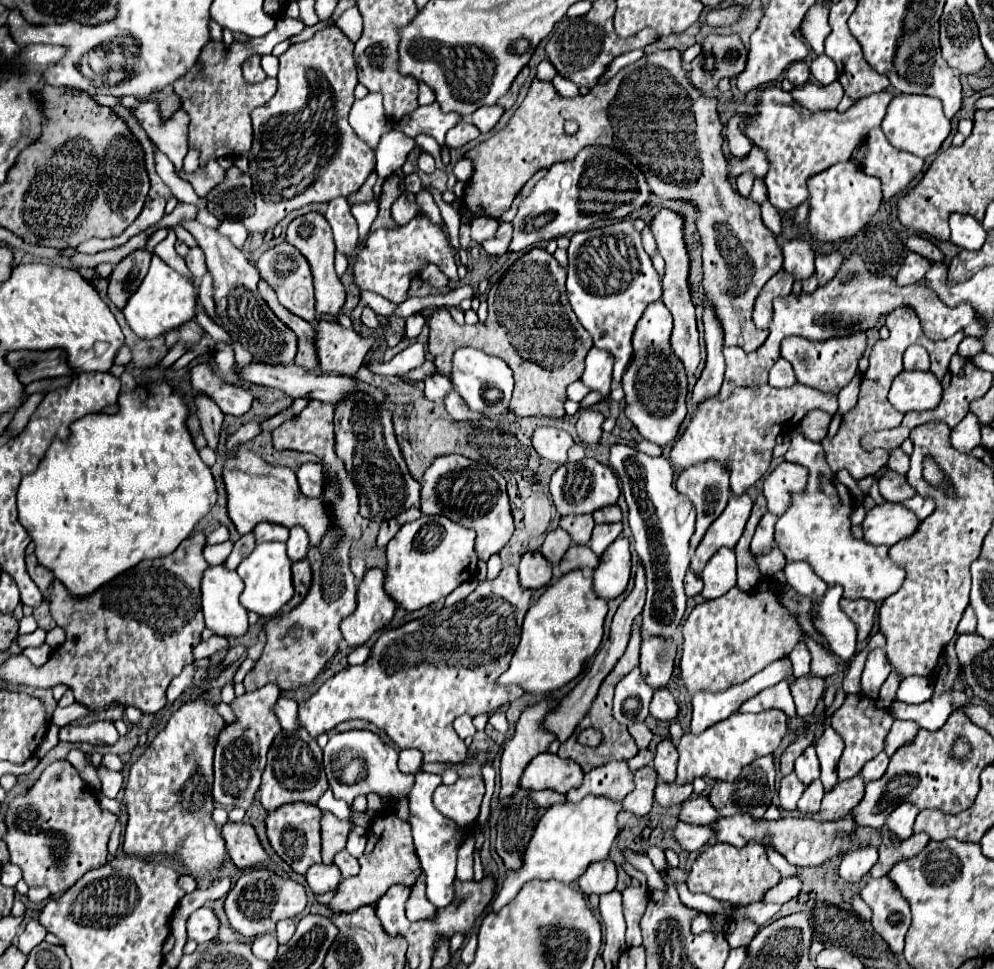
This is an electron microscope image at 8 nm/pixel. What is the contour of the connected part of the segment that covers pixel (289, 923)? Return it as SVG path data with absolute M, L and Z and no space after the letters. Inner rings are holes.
M283 919L283 921L277 923L275 935L277 935L277 941L279 941L279 943L289 941L289 937L293 937L293 933L295 933L295 923L293 923L293 919Z

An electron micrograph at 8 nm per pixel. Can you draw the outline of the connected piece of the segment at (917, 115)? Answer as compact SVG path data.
M895 95L887 109L887 115L881 123L881 129L887 137L887 141L891 145L895 145L895 149L907 151L907 153L913 153L913 155L925 159L939 151L941 143L947 139L947 135L951 131L951 123L943 115L941 101L927 97L927 95Z

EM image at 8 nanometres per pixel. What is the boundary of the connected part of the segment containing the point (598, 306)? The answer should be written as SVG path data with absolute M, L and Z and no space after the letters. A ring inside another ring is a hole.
M619 221L601 229L591 229L591 231L581 231L571 237L571 245L567 249L569 253L569 275L567 275L567 295L569 303L579 319L579 323L591 333L593 345L599 349L609 351L615 357L613 365L613 381L621 383L621 377L631 361L631 337L635 331L635 325L639 317L643 315L645 307L661 297L661 281L659 275L645 253L641 245L641 235L635 231L631 221Z

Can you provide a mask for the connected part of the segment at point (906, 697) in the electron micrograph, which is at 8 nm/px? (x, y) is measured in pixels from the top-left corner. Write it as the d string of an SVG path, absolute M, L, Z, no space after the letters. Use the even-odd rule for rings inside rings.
M905 677L895 693L893 701L901 703L925 703L933 697L935 681L921 681L919 677Z

